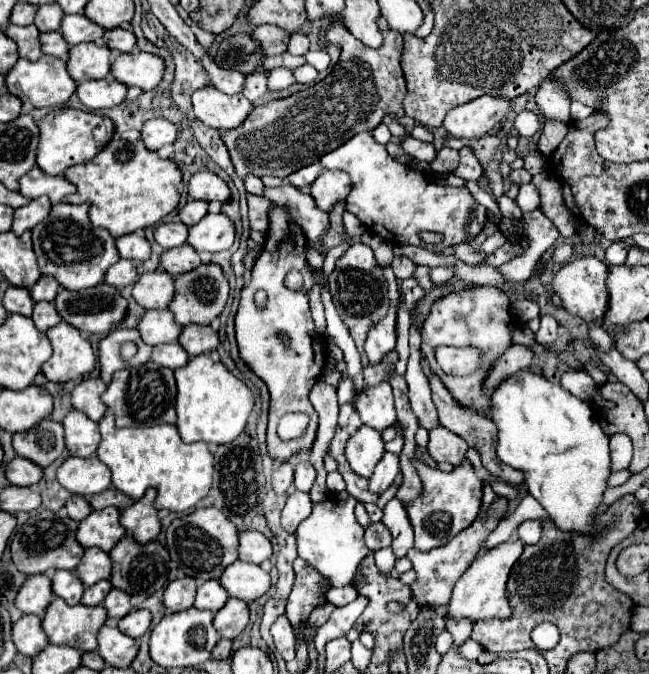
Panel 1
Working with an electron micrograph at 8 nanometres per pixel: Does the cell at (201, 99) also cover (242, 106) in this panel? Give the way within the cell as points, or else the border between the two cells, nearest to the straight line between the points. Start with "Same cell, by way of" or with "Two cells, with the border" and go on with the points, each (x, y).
Same cell, by way of (222, 115)

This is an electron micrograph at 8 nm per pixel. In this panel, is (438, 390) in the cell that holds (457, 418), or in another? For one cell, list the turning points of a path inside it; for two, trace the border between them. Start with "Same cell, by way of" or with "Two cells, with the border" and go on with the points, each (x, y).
Same cell, by way of (450, 405)

